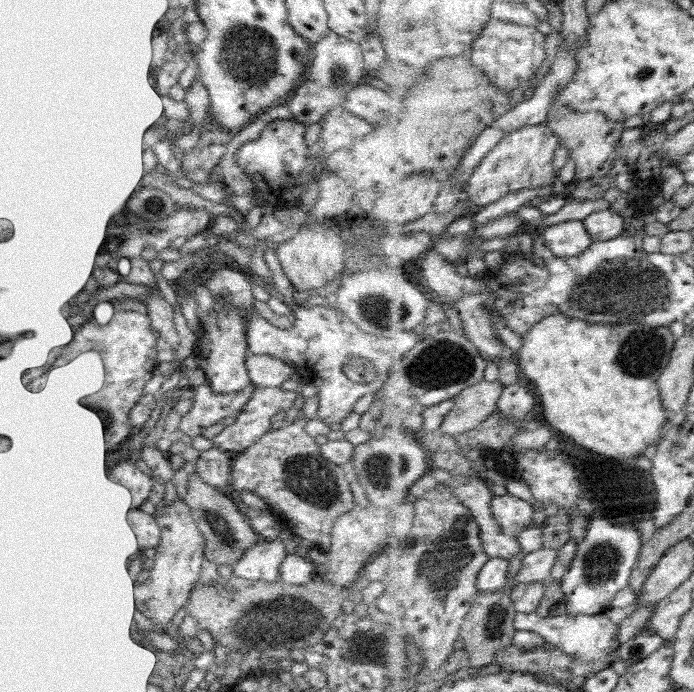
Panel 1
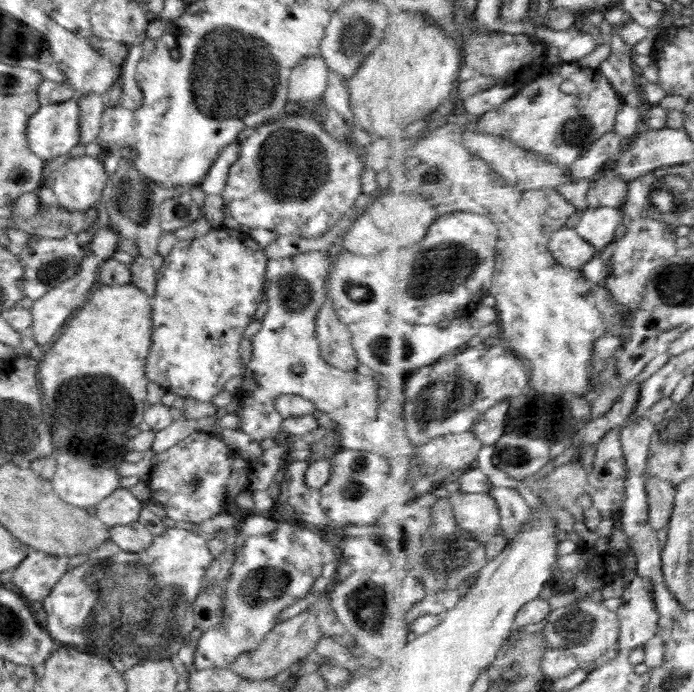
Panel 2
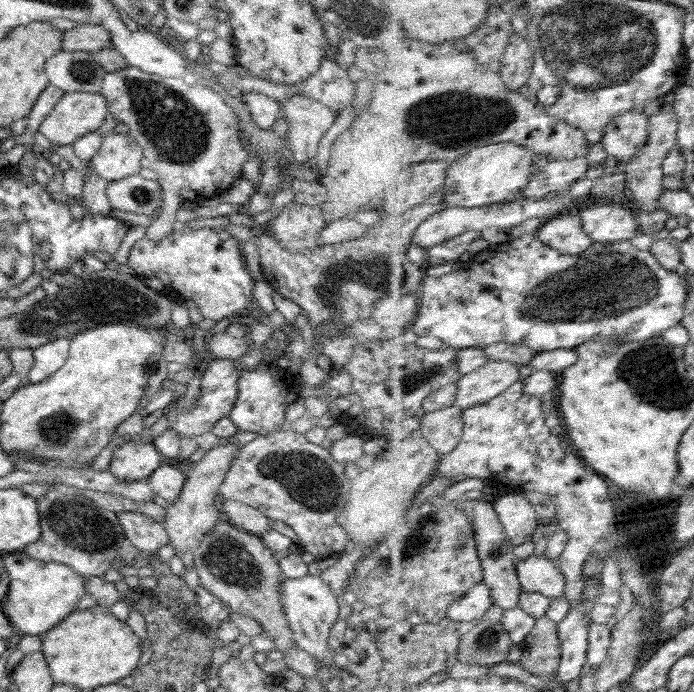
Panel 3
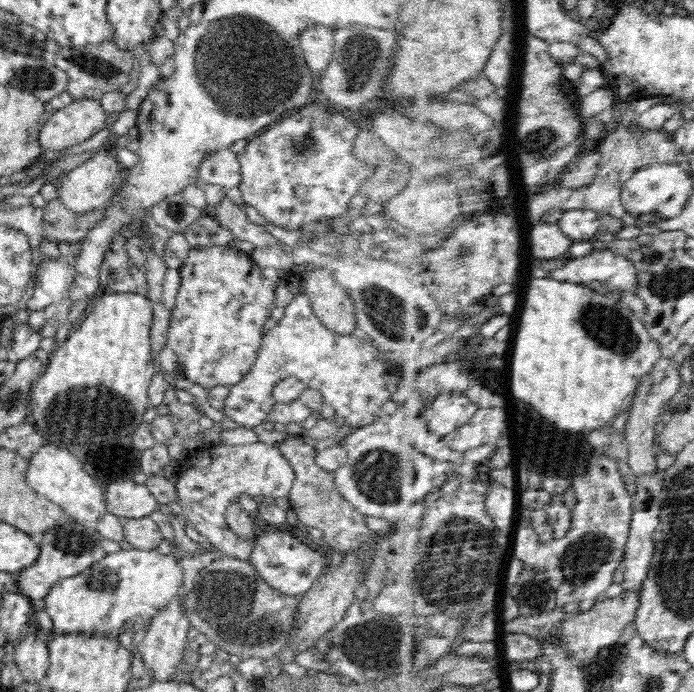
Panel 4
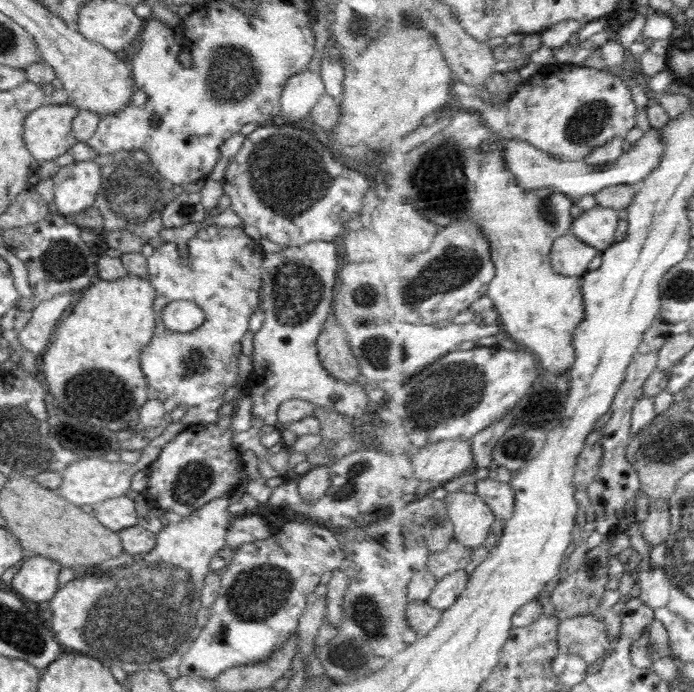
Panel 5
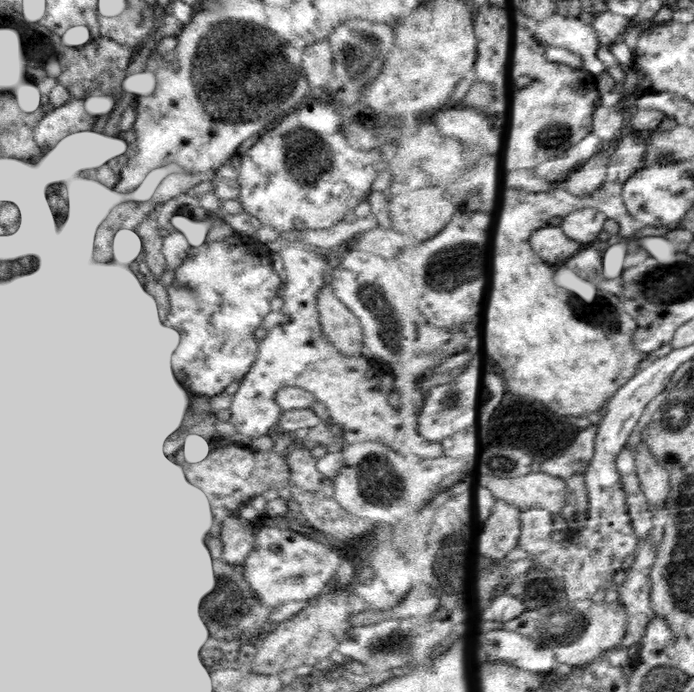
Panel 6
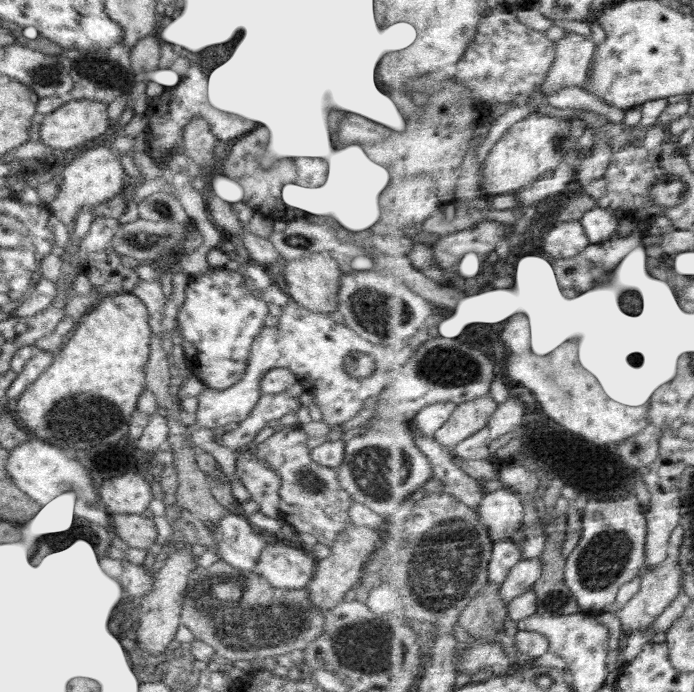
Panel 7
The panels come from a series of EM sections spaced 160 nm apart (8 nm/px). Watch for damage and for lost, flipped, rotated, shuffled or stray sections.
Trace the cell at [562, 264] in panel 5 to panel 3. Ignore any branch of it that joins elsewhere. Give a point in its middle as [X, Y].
[567, 233]

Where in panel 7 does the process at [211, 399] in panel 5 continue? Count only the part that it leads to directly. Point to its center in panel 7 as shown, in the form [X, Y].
[221, 319]

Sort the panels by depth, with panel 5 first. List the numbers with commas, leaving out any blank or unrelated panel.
5, 2, 6, 4, 7, 1, 3

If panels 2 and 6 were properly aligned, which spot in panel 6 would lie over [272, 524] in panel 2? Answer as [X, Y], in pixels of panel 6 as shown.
[282, 524]

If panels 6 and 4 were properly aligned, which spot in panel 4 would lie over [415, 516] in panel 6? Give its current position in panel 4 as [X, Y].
[408, 515]

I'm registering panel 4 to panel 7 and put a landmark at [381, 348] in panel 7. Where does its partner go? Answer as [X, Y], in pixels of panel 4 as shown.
[395, 348]

